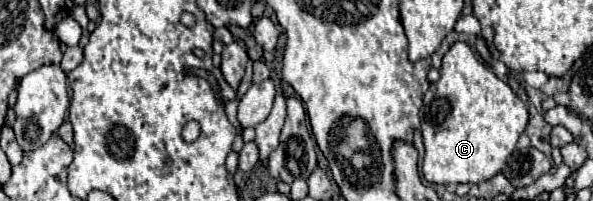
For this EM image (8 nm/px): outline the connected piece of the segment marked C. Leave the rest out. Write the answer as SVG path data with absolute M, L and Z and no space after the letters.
M456 42L442 58L440 80L431 84L424 94L424 178L432 184L478 184L490 180L504 168L526 124L528 106L474 56L468 44Z

